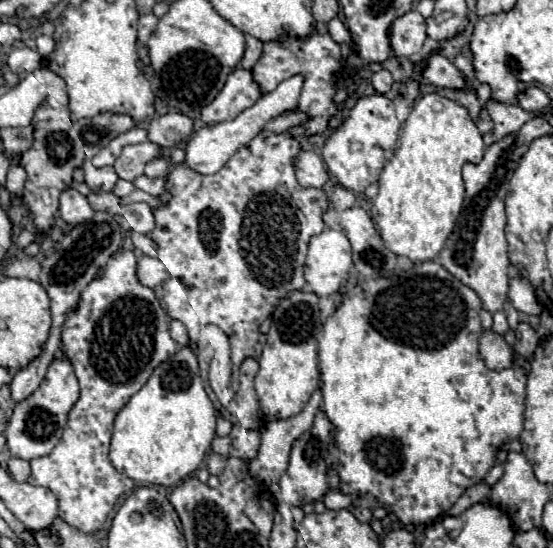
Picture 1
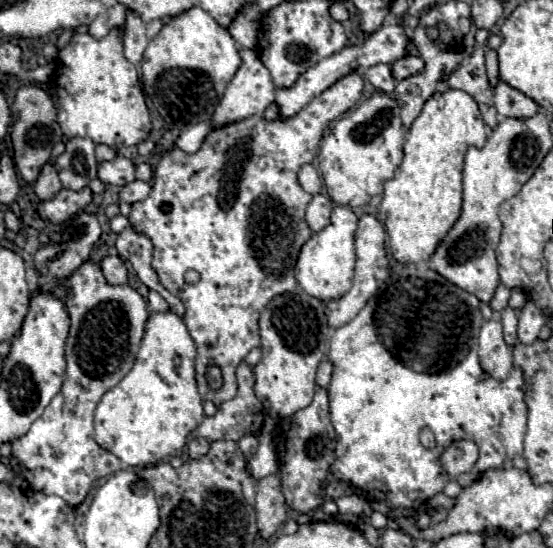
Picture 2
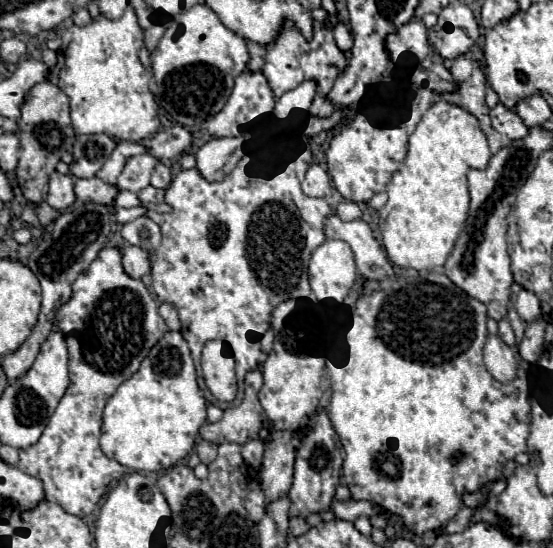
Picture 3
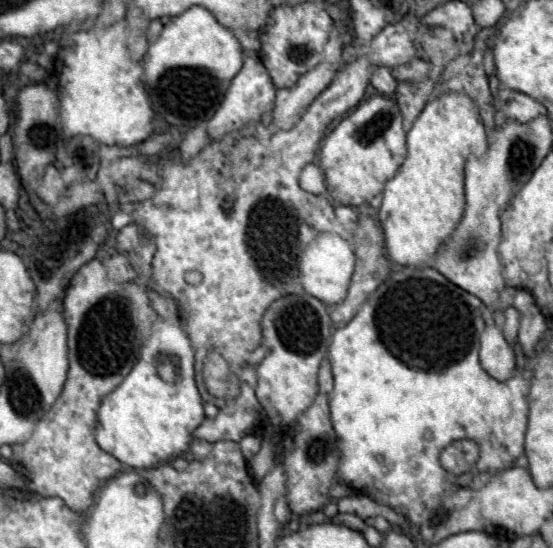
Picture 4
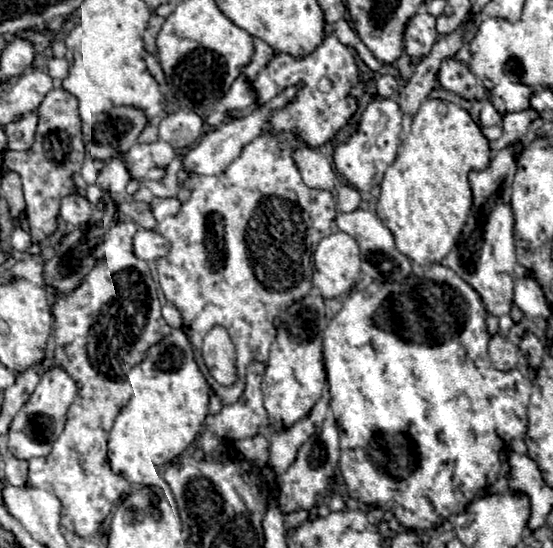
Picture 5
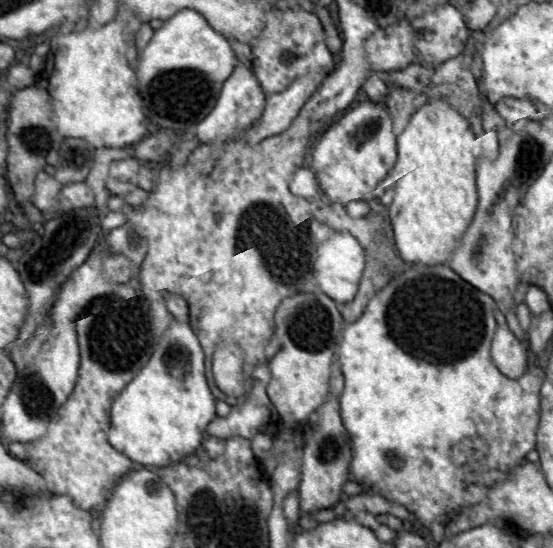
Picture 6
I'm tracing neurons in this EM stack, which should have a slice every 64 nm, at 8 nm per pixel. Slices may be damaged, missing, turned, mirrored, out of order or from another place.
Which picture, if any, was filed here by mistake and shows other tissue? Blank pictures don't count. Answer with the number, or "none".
none

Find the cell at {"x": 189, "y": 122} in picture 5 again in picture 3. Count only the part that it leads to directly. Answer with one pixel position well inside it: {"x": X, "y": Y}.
{"x": 169, "y": 144}

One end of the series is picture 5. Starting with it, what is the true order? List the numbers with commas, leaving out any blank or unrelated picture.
5, 1, 3, 6, 4, 2

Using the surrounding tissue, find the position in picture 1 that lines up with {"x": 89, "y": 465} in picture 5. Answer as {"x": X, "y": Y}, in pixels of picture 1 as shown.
{"x": 93, "y": 466}

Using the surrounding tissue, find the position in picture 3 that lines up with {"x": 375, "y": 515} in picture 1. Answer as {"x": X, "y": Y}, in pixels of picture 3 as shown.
{"x": 382, "y": 527}

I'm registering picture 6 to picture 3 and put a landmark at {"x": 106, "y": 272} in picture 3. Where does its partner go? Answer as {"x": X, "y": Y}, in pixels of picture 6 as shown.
{"x": 96, "y": 276}

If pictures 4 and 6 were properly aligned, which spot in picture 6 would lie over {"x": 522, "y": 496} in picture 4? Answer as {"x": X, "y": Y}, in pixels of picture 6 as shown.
{"x": 532, "y": 492}

